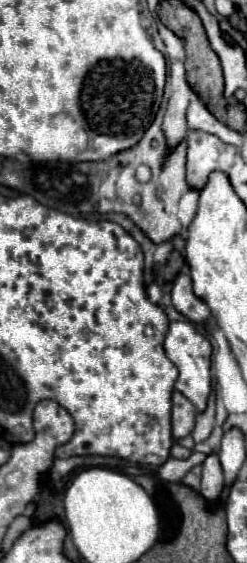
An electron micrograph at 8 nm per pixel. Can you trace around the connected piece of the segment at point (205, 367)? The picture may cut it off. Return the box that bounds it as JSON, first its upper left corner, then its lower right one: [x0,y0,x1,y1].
[165,320,211,411]

